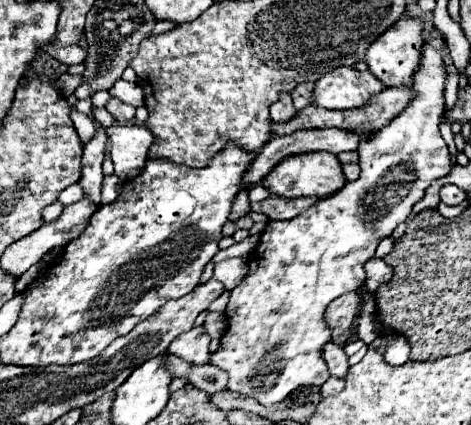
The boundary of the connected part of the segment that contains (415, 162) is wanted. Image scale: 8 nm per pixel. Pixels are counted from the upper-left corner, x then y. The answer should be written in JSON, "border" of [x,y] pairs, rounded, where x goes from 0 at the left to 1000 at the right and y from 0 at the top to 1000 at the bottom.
{"border":[[[924,68],[898,106],[894,153],[877,176],[877,242],[847,271],[847,280],[834,280],[834,289],[800,308],[800,318],[762,336],[758,355],[766,416],[758,426],[737,431],[724,449],[694,468],[677,468],[652,496],[614,520],[571,520],[537,600],[546,624],[529,624],[520,656],[490,685],[478,727],[482,779],[469,793],[465,821],[448,835],[448,854],[486,878],[490,920],[537,934],[554,953],[584,953],[631,911],[682,911],[703,887],[694,854],[682,840],[686,816],[703,802],[703,774],[690,760],[694,718],[728,689],[754,685],[775,666],[771,624],[796,600],[805,567],[826,558],[834,539],[868,511],[877,482],[902,459],[902,445],[924,421],[945,416],[962,393],[949,336],[932,313],[936,271],[945,266],[941,209],[949,186],[936,125],[941,87]]]}

